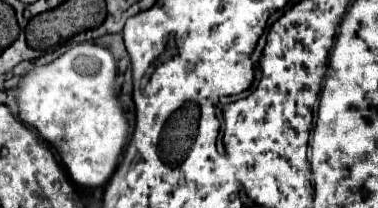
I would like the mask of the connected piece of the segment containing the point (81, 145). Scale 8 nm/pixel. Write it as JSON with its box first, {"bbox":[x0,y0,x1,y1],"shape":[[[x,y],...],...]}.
{"bbox":[18,42,127,185],"shape":[[[90,42],[71,43],[60,59],[36,67],[18,83],[20,119],[36,127],[58,151],[78,185],[104,185],[112,177],[127,143],[127,119],[118,98],[112,100],[116,99],[116,75],[116,61],[106,47]]]}

